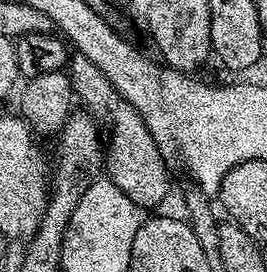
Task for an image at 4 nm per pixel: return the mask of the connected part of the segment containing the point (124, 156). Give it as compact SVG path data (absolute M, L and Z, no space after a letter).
M79 52L72 54L67 65L68 72L73 78L73 92L78 102L83 101L84 110L91 114L109 132L109 142L104 142L105 151L104 172L131 203L135 203L142 211L153 211L157 204L169 193L169 169L165 157L159 151L151 131L147 131L147 123L143 123L138 109L131 107L127 99L115 89L110 79L104 75L87 55Z

